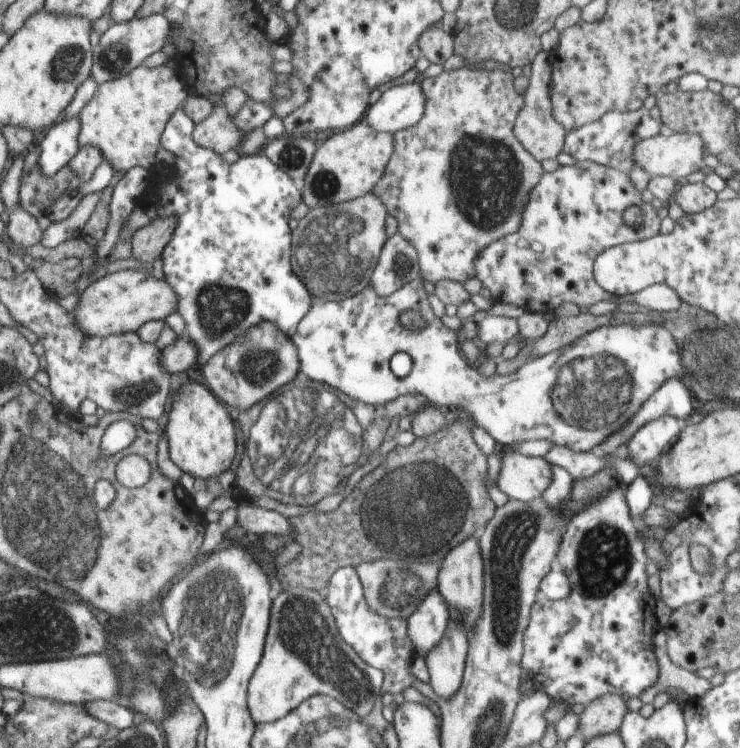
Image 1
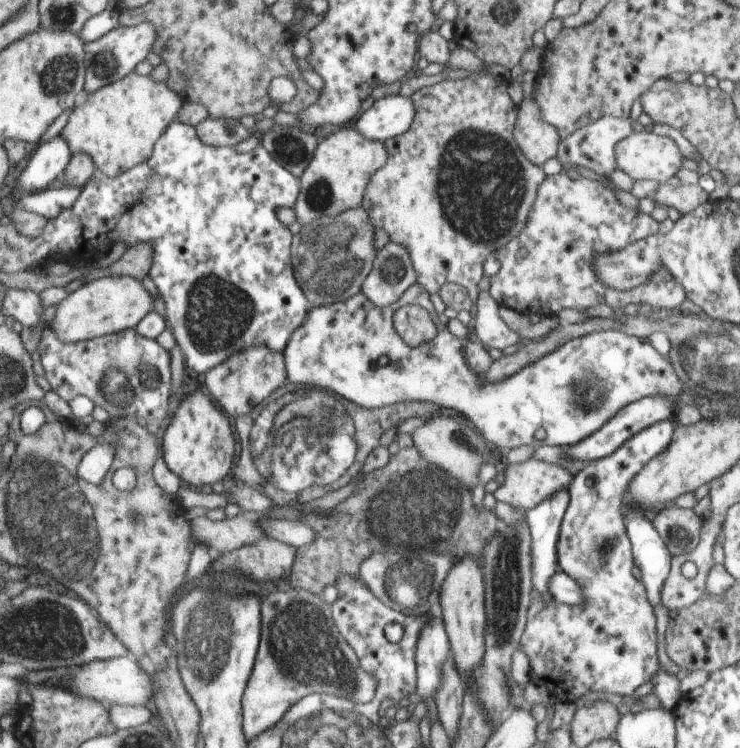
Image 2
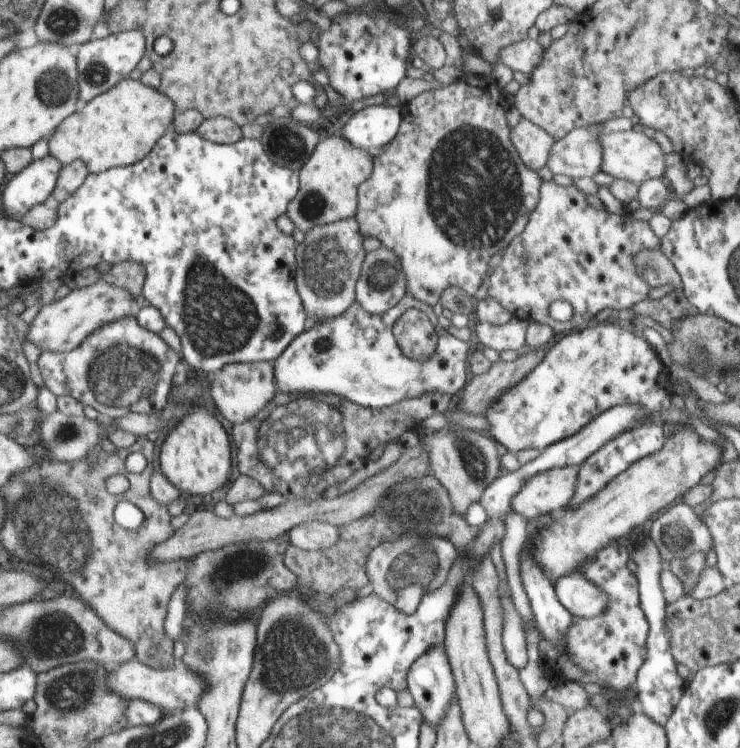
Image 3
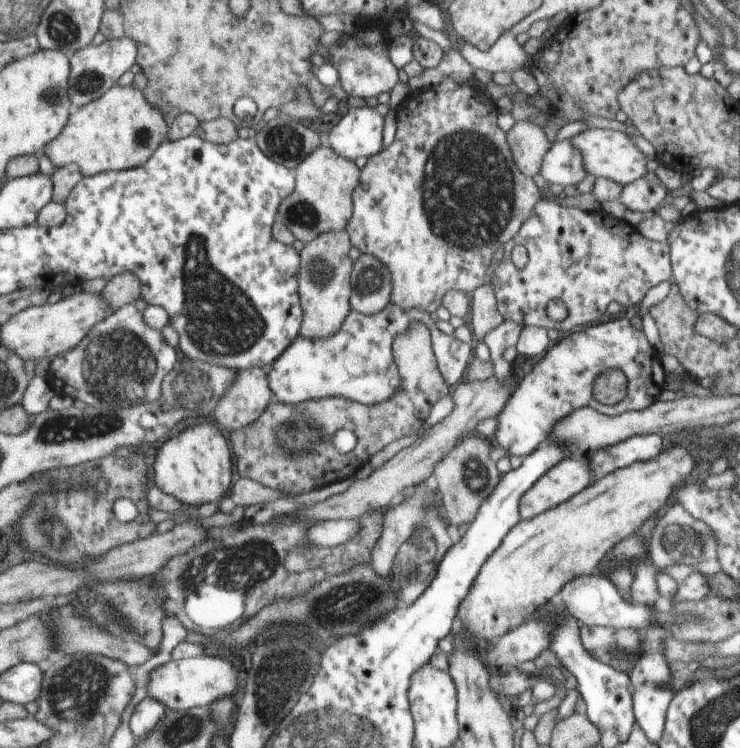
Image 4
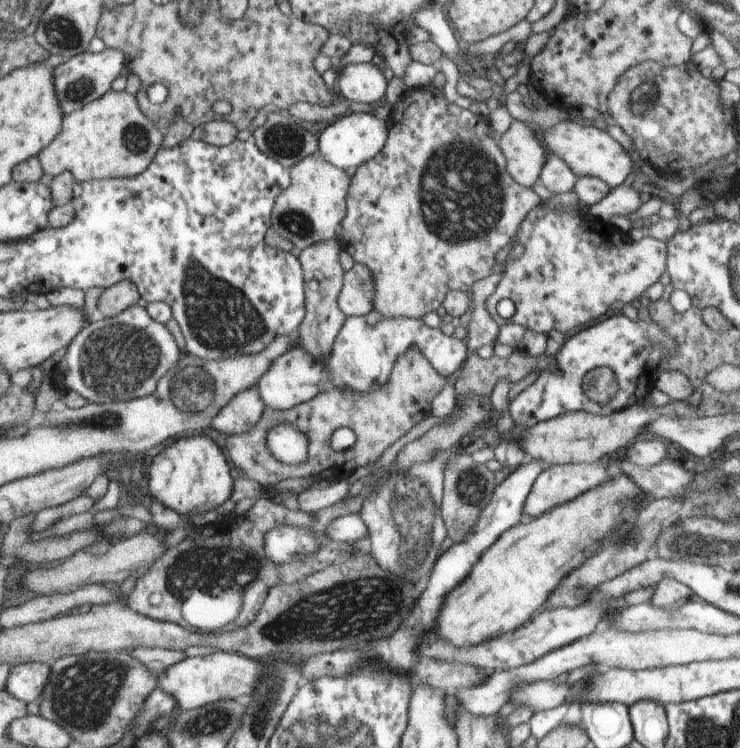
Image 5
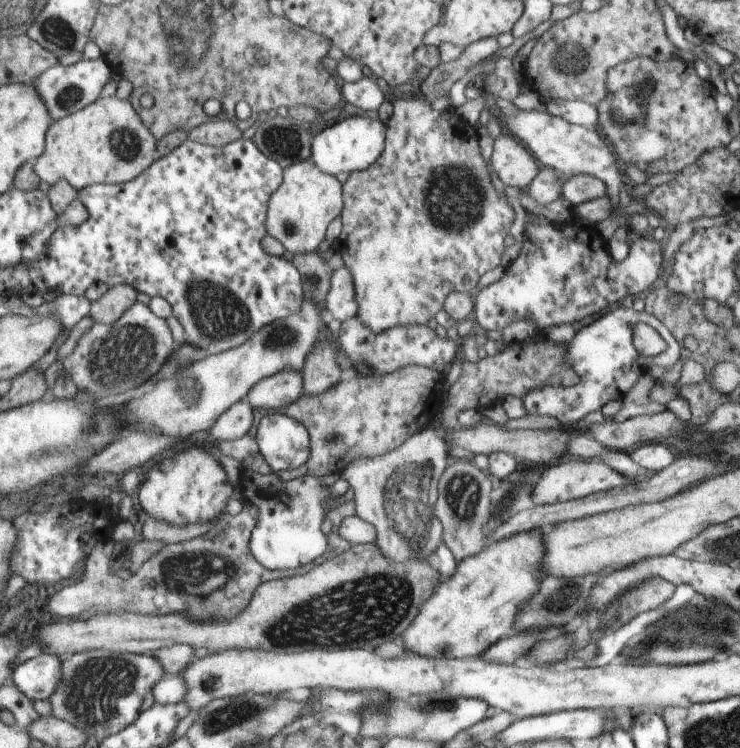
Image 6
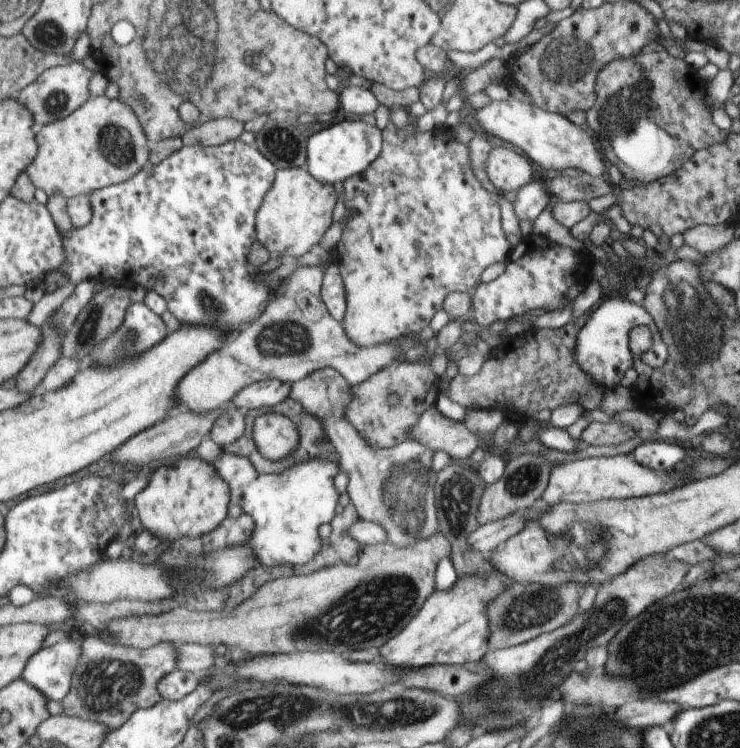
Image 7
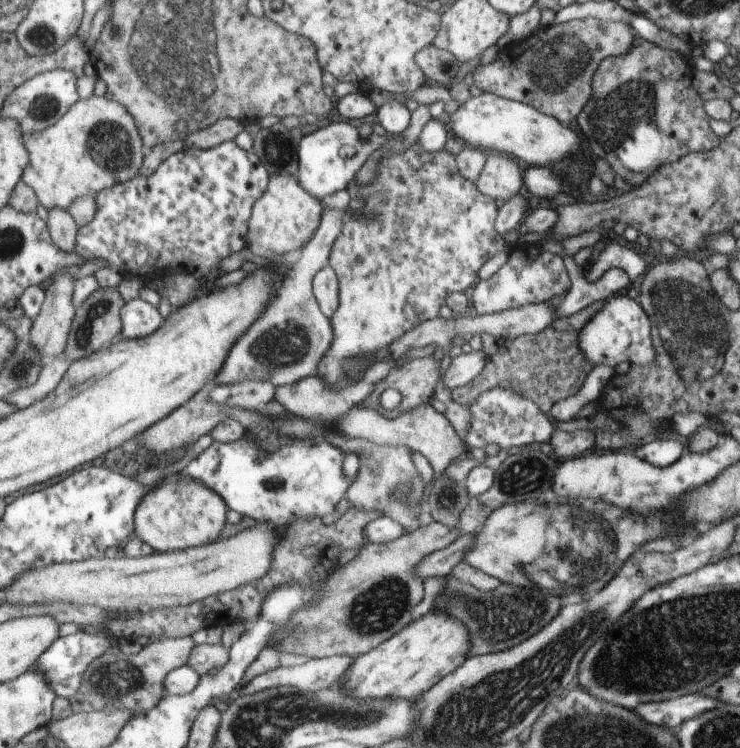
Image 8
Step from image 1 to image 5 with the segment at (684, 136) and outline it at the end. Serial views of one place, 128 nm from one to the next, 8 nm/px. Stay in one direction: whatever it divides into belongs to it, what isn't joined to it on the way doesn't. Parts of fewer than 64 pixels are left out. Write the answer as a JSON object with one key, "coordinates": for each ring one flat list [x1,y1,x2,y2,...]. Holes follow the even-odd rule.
{"coordinates":[[564,121,547,128,544,132,538,130,543,138,543,146,547,152,557,154,578,177,588,176,600,178,610,189,619,186,631,170,631,158,627,152,607,136,607,132,593,126,579,125,573,121]]}

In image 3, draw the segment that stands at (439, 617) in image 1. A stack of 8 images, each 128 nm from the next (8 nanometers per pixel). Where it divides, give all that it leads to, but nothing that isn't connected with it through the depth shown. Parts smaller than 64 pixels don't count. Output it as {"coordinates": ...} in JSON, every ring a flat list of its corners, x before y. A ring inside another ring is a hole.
{"coordinates":[[433,644,433,648,429,648,427,652,423,652,411,664,407,671,406,688,407,692,411,694,411,698,413,698,412,705,417,710,421,710,422,721,427,722,431,728,436,729,439,720,445,716,445,710,447,710,447,706,449,706,449,702,451,702,451,698,453,698,453,694,455,693,454,680,442,644,439,644,439,646]]}

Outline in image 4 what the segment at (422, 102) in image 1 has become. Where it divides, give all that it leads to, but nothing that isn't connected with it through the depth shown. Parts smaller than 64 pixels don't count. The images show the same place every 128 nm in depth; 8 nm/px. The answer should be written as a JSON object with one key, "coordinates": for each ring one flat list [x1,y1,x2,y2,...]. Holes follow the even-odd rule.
{"coordinates":[[349,108,342,112,341,119,322,137,335,154,343,158,373,157,382,148,383,116,375,108]]}

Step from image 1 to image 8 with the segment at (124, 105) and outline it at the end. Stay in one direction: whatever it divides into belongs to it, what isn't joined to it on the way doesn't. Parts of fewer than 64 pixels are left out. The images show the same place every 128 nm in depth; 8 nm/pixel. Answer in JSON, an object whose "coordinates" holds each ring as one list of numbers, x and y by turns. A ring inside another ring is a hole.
{"coordinates":[[94,94,81,98,57,124,28,136,25,142,30,152,30,165,26,167,22,181,36,191,38,202,47,212,57,208,68,211,80,197,96,197,103,190,138,177,142,164,142,140,134,116,118,101]]}

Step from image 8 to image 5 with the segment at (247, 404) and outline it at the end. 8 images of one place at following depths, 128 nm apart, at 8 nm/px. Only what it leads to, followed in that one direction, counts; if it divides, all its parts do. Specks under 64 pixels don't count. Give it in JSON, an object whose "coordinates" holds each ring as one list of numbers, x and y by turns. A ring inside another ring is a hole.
{"coordinates":[[375,309,361,316,349,316,346,317,336,340,333,341,329,358,325,362,315,360,301,346,293,346,262,374,261,380,257,382,257,390,266,407,285,411,311,400,328,386,341,390,354,390,359,394,373,392,383,384,387,384,390,372,394,369,394,362,403,346,411,343,417,350,421,350,421,354,426,356,440,375,446,377,463,368,467,348,465,341,443,333,440,328,427,326,427,322,419,318,385,318]]}

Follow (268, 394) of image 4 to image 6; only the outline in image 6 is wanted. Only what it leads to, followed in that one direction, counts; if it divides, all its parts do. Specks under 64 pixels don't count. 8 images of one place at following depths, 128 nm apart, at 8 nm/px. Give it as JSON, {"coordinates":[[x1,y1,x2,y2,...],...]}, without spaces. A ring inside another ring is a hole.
{"coordinates":[[244,398,234,402,208,430,213,440,235,440,247,434,253,420,253,406]]}

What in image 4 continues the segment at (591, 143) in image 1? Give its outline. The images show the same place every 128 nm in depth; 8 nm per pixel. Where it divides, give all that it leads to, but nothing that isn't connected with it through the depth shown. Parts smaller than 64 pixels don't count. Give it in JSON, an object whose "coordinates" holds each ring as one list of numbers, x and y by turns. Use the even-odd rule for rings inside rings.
{"coordinates":[[569,138,551,143,549,152,543,157,540,175,555,189,580,185,587,176,582,151,569,142]]}

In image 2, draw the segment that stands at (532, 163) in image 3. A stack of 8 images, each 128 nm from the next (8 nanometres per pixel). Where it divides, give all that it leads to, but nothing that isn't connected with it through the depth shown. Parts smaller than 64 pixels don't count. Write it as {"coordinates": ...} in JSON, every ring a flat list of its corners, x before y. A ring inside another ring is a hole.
{"coordinates":[[522,73,522,101,519,104,518,122,514,128,514,138,521,151,532,163,541,166,551,156,556,156,559,134,556,128,542,117,542,108,535,102,535,73]]}

